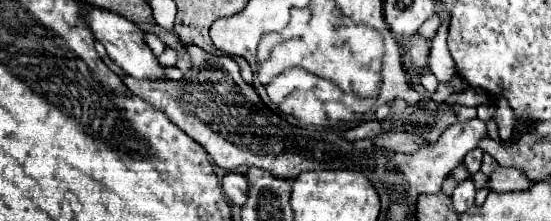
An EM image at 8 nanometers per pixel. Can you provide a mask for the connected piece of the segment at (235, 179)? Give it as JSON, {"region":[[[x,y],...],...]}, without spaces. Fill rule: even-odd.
{"region":[[[230,171],[222,179],[222,189],[234,205],[244,205],[248,199],[248,181],[246,175]]]}

